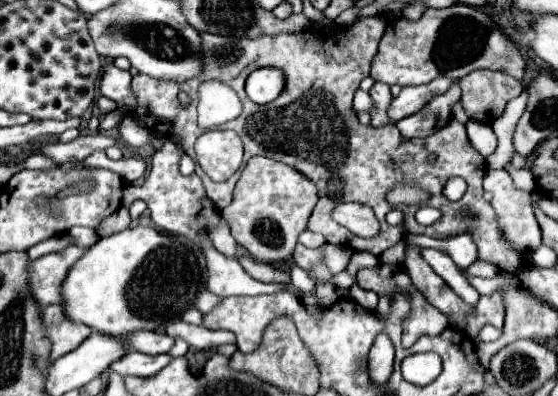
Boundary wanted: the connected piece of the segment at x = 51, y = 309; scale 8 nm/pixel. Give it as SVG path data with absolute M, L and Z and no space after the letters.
M56 304L42 308L40 314L42 314L42 330L44 330L46 338L50 338L50 342L52 342L52 350L50 350L52 362L56 358L72 352L92 334L92 330L88 326L70 322L62 314L62 308Z

